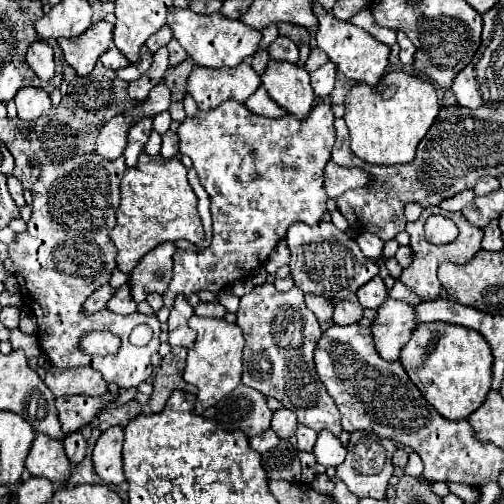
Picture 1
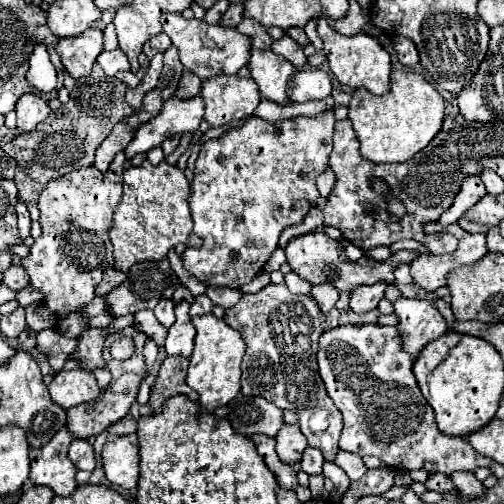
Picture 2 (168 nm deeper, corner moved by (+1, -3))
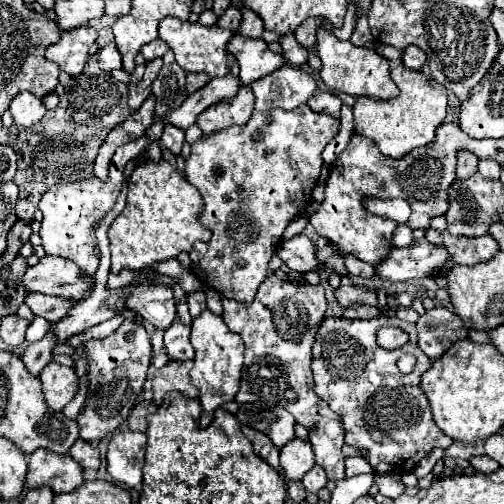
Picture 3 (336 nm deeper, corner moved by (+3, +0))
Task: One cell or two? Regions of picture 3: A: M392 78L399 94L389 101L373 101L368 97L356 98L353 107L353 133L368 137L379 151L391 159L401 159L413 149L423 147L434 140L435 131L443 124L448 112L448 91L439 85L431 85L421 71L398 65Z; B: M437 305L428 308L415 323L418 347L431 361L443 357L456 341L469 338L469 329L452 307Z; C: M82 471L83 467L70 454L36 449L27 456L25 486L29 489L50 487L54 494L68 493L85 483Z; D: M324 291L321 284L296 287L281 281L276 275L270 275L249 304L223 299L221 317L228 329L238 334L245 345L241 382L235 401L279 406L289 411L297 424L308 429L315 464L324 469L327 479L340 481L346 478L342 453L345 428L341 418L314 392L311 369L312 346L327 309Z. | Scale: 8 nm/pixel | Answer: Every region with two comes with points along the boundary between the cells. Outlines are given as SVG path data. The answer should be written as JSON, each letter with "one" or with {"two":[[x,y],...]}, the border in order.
{"A":"one","B":"one","C":"one","D":"one"}

